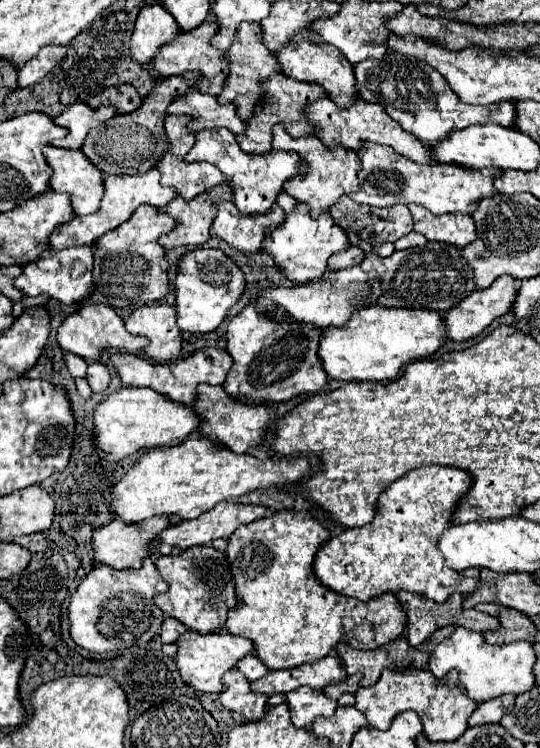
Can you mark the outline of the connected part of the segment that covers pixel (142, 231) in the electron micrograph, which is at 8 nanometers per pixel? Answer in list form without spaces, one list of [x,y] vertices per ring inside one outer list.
[[[142,205],[124,225],[94,241],[94,285],[106,297],[110,307],[122,309],[156,303],[170,291],[168,261],[164,247],[158,245],[158,237],[174,227],[176,221],[170,215],[158,213],[156,207]]]

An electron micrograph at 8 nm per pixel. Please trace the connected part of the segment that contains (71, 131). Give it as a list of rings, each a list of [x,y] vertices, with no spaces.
[[[84,103],[70,105],[66,111],[62,111],[58,117],[52,119],[56,125],[68,129],[68,135],[64,139],[54,141],[54,145],[64,147],[64,149],[80,149],[86,133],[92,127],[96,127],[98,123],[102,123],[104,119],[108,119],[110,115],[114,115],[114,109],[110,109],[110,107],[92,109]]]

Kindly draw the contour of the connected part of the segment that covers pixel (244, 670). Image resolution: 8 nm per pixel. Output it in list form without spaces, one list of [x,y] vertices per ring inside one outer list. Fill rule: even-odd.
[[[246,655],[246,657],[240,659],[234,667],[236,667],[248,681],[256,681],[258,677],[262,677],[262,675],[268,673],[266,665],[264,665],[260,659],[256,659],[254,655]]]

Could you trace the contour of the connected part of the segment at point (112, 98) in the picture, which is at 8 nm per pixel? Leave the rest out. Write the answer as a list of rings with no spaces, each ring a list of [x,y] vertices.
[[[126,83],[126,85],[118,85],[118,87],[110,87],[106,91],[102,91],[102,95],[96,97],[88,97],[88,101],[92,107],[100,107],[100,105],[112,105],[116,107],[116,115],[118,113],[130,113],[136,111],[138,105],[142,105],[142,99],[138,95],[138,91]]]

